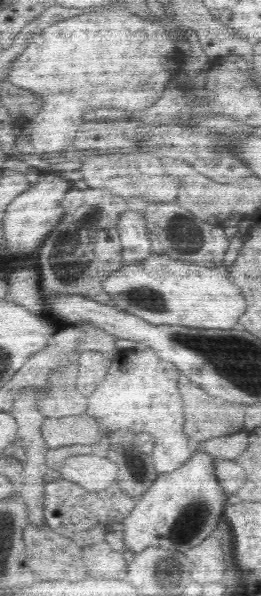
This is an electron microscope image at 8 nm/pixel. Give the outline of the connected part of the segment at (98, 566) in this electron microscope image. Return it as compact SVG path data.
M100 542L84 548L84 562L88 566L88 572L94 578L98 578L98 576L108 576L127 570L128 560L124 558L123 550L115 552L107 542Z

